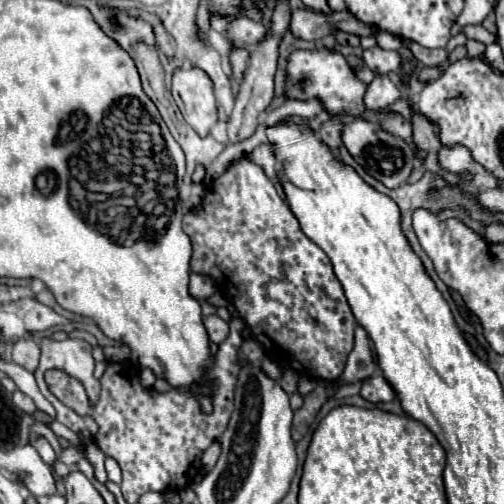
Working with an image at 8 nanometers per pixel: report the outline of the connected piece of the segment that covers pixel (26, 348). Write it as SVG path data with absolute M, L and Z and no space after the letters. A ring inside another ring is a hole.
M16 340L12 344L12 362L24 366L28 372L34 372L40 360L40 348L34 340Z

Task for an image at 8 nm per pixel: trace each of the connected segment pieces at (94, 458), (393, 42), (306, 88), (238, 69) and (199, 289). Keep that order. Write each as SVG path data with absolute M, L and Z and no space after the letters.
M90 444L88 448L86 448L86 458L96 466L96 478L104 484L108 478L106 478L106 470L104 470L104 452L98 448L98 446L94 446L94 444Z
M376 32L374 38L376 38L376 44L380 48L384 48L384 50L398 50L402 46L400 38L394 36L394 34L390 34L390 32Z
M324 48L318 50L296 50L292 52L290 60L288 60L288 80L286 80L286 96L288 98L320 98L324 102L324 108L330 114L356 114L362 116L366 120L378 120L388 132L394 132L394 136L402 136L406 142L412 144L412 126L400 116L400 114L378 114L378 112L370 112L364 108L364 92L366 92L366 84L360 82L352 68L348 66L346 58L338 52L330 52Z
M230 48L230 66L232 66L232 74L234 76L242 76L244 74L244 66L246 66L246 60L248 60L248 50L246 48Z
M190 274L190 296L194 296L196 300L208 300L214 292L214 280L210 280L210 276L202 276L202 274Z

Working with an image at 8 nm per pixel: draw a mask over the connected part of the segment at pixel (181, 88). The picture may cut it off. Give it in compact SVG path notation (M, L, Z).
M178 68L172 80L172 96L184 120L198 132L208 136L218 122L212 80L200 68Z

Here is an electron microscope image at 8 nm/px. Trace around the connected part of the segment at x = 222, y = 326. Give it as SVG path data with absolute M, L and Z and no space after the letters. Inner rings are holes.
M218 316L206 318L206 330L208 330L210 342L214 342L214 344L220 344L228 336L228 324Z

